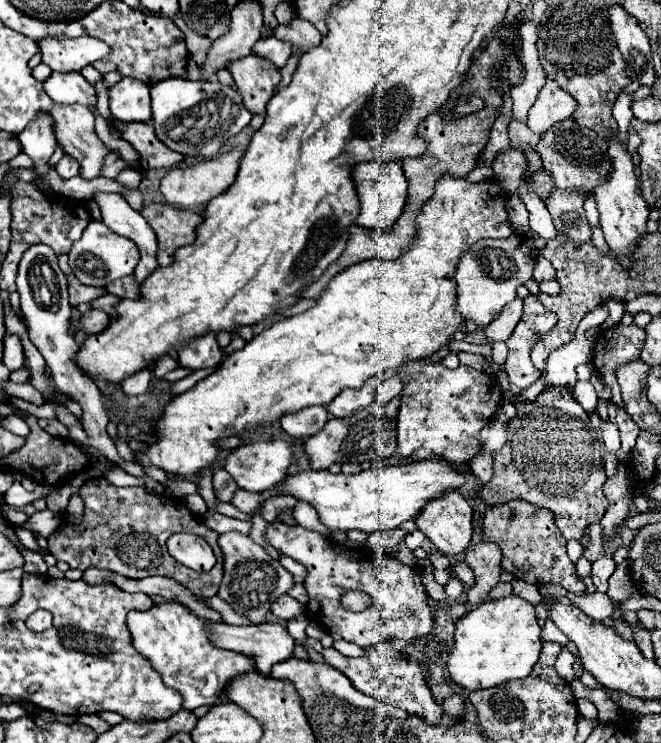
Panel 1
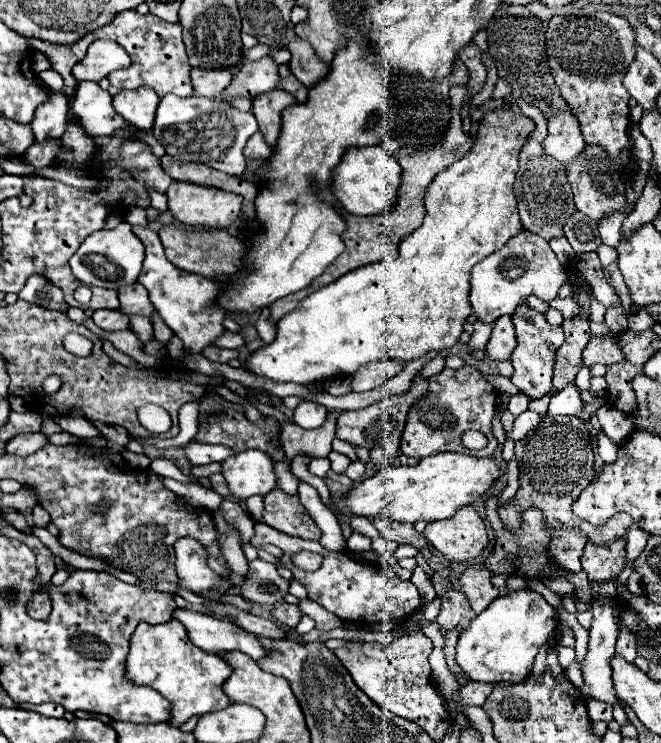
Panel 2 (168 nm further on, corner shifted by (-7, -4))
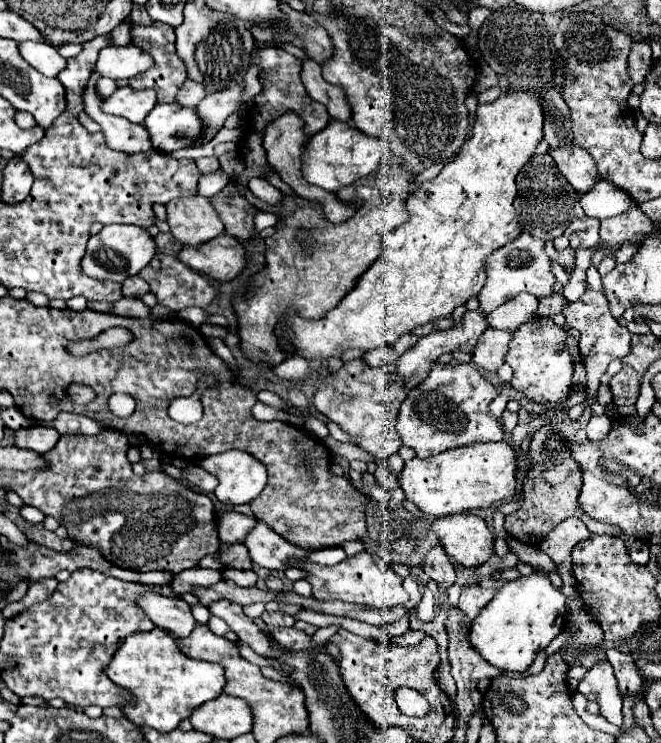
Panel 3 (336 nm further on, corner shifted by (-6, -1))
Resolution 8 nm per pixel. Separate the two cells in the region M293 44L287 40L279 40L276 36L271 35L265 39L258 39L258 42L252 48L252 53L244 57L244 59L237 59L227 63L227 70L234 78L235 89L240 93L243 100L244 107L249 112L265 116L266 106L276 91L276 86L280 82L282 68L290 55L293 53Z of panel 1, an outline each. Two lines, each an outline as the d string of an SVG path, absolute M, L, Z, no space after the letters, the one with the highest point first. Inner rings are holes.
M274 35L268 36L265 39L258 39L258 42L252 48L252 53L267 59L278 69L286 64L293 52L292 43L287 42L287 40L279 40Z
M256 53L227 63L226 68L234 78L244 107L253 115L265 116L266 106L281 79L280 69Z

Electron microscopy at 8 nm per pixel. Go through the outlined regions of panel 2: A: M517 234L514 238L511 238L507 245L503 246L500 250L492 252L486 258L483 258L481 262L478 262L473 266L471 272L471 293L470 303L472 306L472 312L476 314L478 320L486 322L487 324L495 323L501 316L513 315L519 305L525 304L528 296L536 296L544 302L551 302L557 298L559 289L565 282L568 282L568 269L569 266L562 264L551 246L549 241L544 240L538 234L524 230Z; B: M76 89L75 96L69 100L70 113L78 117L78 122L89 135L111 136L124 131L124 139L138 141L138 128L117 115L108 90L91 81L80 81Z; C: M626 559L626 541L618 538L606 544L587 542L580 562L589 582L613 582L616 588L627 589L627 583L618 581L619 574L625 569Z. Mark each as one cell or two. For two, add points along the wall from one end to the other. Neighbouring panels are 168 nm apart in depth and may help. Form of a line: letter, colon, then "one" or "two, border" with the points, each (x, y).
A: one
B: one
C: one

